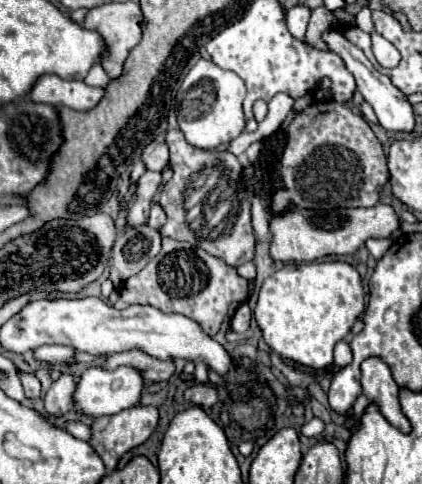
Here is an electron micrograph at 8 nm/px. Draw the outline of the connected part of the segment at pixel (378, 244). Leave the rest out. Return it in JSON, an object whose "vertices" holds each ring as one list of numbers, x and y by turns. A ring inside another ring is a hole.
{"vertices":[[369,238,367,242,365,242,365,246,367,246,367,250,371,252,371,256,375,258,375,260,379,260,387,250,389,250,389,246,393,244,393,240,389,240,389,238]]}

